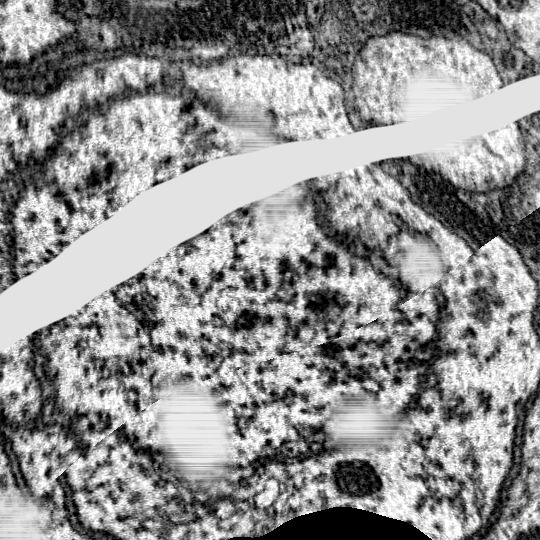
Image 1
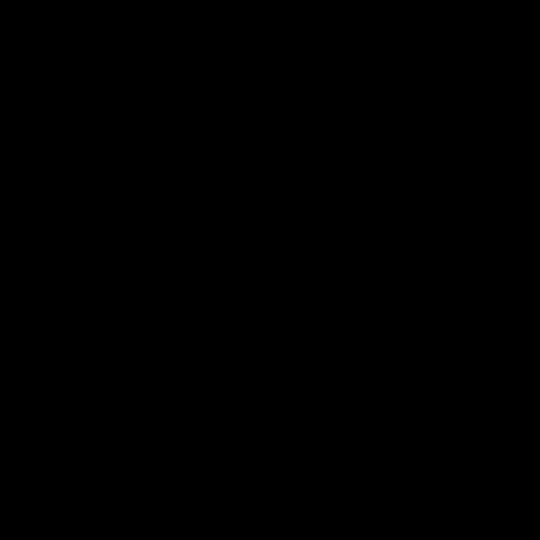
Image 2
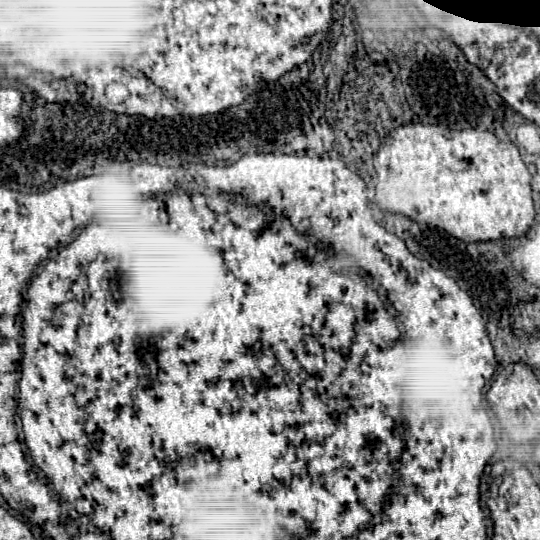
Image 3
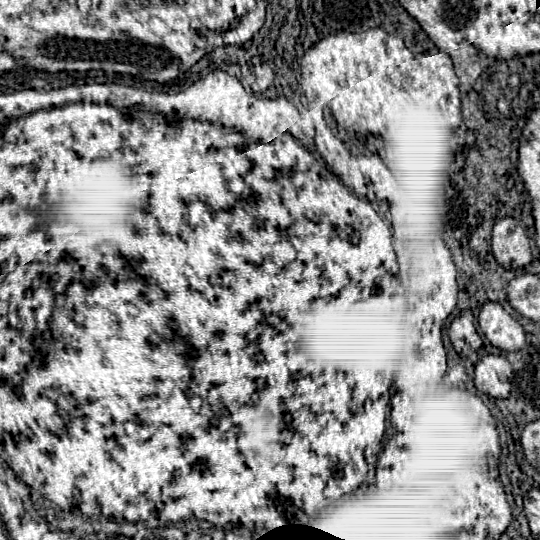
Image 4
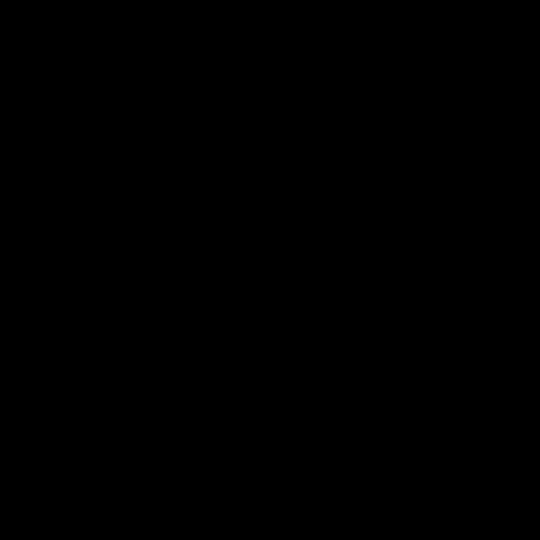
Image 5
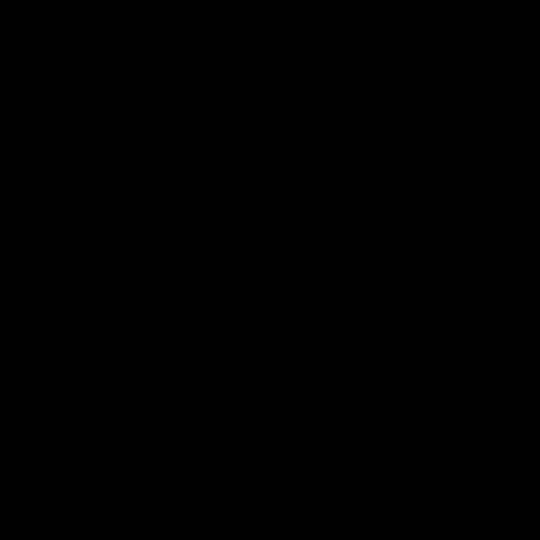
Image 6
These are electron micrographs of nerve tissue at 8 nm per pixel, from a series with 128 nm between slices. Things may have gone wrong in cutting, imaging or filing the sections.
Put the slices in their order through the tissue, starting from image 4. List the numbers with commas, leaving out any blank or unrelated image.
4, 3, 1

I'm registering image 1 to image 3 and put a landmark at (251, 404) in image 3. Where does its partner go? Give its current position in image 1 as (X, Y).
(242, 346)

